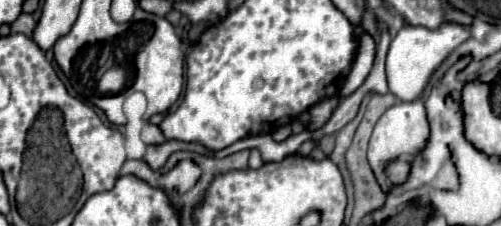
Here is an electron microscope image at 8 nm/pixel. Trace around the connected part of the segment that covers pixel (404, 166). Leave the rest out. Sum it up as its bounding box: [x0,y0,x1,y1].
[385,158,409,184]

